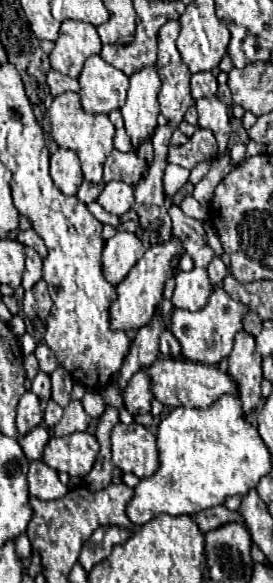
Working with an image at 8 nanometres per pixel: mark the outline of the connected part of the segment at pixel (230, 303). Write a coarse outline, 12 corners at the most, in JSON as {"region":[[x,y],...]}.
{"region":[[221,286],[199,312],[173,310],[181,352],[201,364],[229,356],[243,330],[239,304]]}

